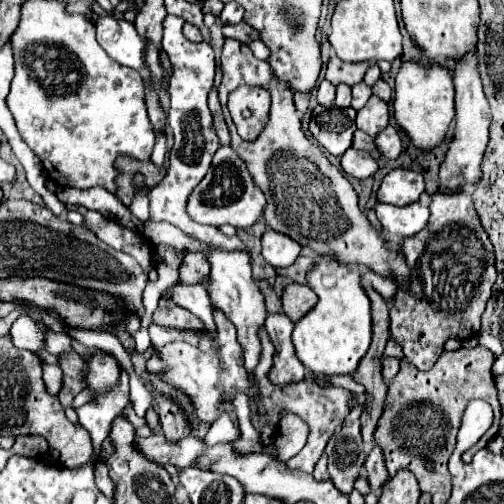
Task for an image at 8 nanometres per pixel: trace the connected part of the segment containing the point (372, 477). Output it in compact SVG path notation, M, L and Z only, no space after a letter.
M374 446L368 454L366 460L366 470L368 470L368 482L372 490L378 490L386 480L388 480L388 470L384 464L384 452L380 446Z

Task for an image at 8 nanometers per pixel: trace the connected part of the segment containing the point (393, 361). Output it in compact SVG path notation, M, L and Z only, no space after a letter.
M388 358L382 361L382 378L389 383L399 371L400 364L397 358Z

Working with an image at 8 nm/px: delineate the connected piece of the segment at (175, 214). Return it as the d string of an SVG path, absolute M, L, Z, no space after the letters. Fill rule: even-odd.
M166 16L162 22L162 28L164 28L162 48L166 50L174 70L168 86L168 94L170 94L168 126L174 132L174 146L170 150L170 166L164 176L164 182L160 182L160 186L156 186L150 192L150 218L156 222L166 220L178 226L188 236L194 236L222 250L234 250L234 248L246 250L246 246L238 238L226 238L218 228L196 224L186 214L188 194L204 178L212 162L212 156L218 150L218 136L214 132L212 112L208 108L208 92L212 90L212 82L214 82L214 50L206 42L200 42L200 44L188 42L182 36L182 26L184 26L184 20L178 16Z

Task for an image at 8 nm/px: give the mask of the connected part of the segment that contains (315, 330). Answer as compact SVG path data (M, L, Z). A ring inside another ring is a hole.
M322 258L308 274L308 286L318 294L318 304L294 326L292 340L298 360L318 376L354 374L372 338L370 302L360 284L360 272L340 266L332 258Z

